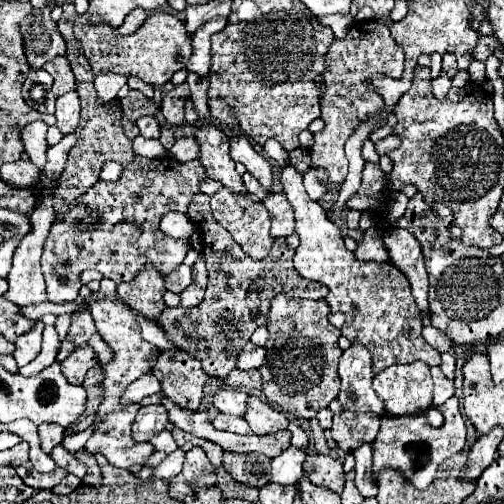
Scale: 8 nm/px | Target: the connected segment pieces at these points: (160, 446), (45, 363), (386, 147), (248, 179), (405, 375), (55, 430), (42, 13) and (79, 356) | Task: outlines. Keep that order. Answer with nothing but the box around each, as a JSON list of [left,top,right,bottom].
[[151,431,177,453],[19,327,61,377],[375,135,401,155],[241,173,269,201],[373,361,433,415],[39,423,65,453],[23,9,65,67],[61,347,99,385]]

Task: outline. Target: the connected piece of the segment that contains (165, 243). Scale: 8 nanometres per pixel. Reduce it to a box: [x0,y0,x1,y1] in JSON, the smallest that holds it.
[41,157,207,303]

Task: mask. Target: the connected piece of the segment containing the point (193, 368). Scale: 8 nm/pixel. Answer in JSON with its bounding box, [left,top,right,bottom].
[153,349,209,411]

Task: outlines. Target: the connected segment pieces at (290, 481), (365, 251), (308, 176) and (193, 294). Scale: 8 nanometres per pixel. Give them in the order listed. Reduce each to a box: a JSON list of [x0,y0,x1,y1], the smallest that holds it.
[[271,447,305,485],[355,227,389,261],[303,167,327,201],[179,283,205,307]]

